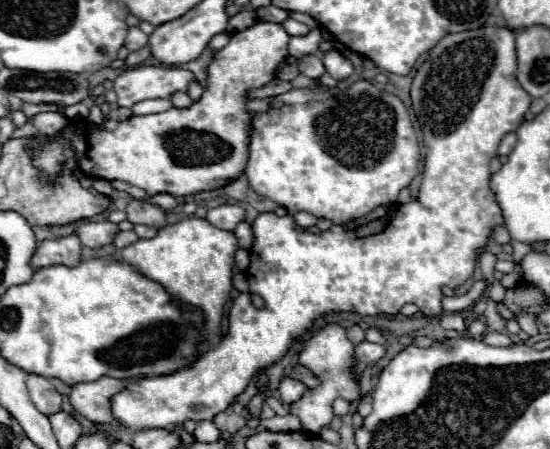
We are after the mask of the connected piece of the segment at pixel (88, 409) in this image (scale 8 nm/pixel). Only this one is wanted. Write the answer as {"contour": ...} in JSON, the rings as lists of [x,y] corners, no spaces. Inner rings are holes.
{"contour":[[[102,376],[96,382],[74,384],[70,392],[70,404],[78,414],[88,418],[94,424],[112,424],[120,426],[120,422],[112,416],[110,400],[116,392],[126,388],[126,380],[116,380],[110,376]]]}

